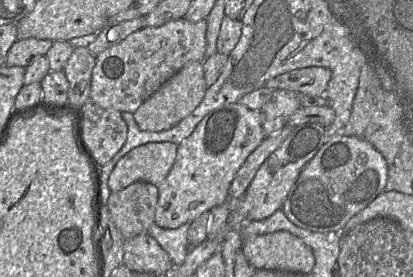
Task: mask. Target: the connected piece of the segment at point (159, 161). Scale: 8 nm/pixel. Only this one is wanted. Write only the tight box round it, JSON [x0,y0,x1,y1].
[108,142,178,193]

